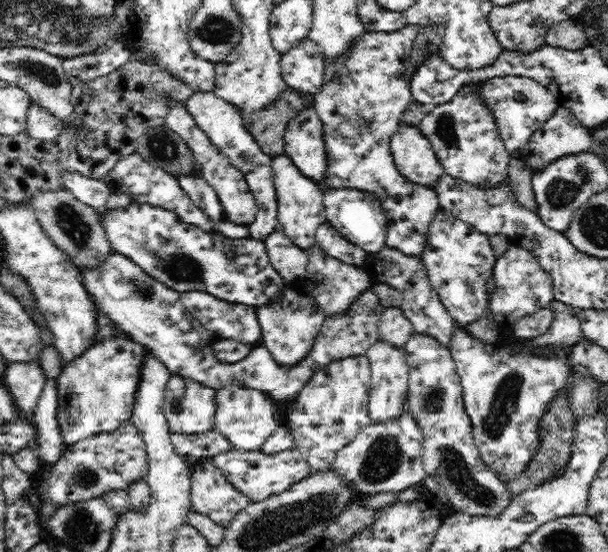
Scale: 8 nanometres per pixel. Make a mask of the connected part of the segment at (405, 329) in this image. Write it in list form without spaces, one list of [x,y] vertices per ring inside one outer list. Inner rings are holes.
[[[384,308],[379,333],[380,340],[402,350],[413,334],[413,326],[400,308]]]

